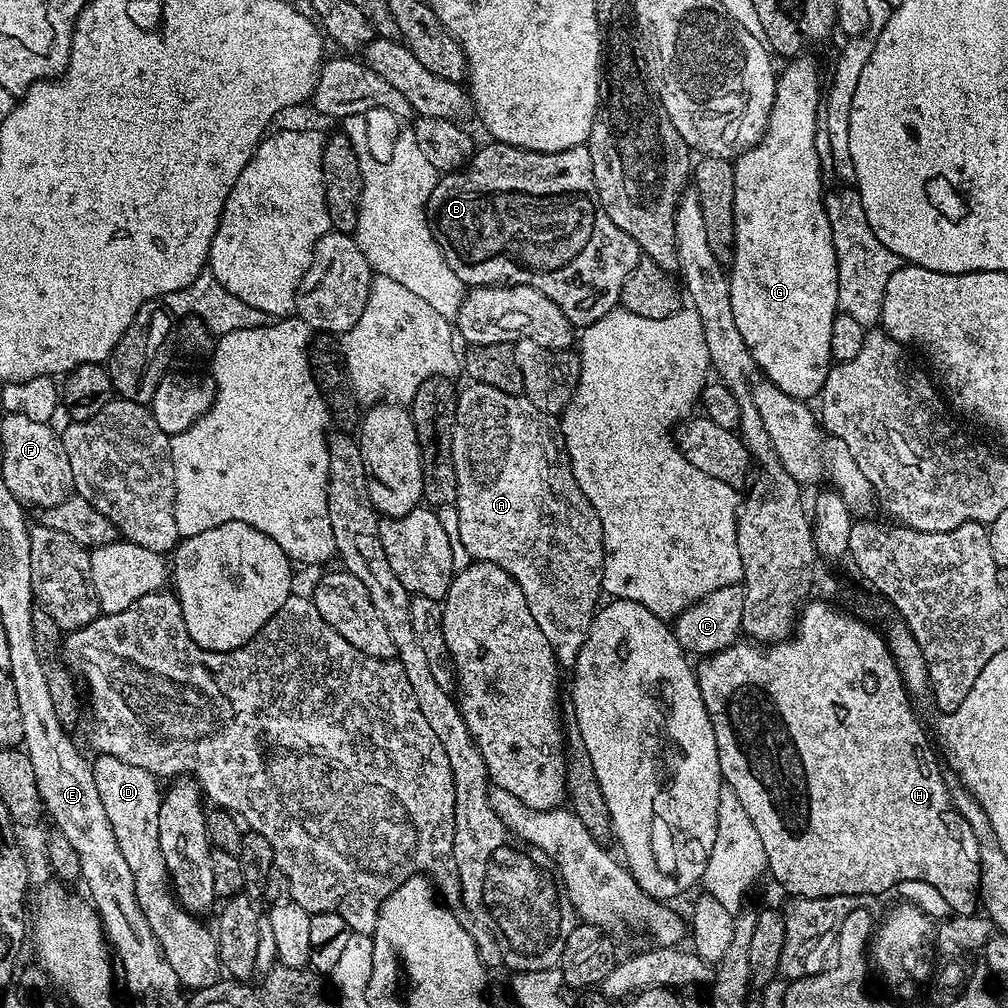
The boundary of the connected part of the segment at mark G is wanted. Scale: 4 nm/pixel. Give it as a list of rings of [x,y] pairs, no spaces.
[[[801,54],[789,59],[783,69],[779,69],[774,90],[774,106],[770,110],[770,118],[766,122],[766,130],[760,141],[750,150],[735,157],[732,169],[734,170],[734,246],[730,271],[728,272],[728,285],[730,286],[730,306],[734,309],[734,322],[742,334],[742,342],[752,355],[752,363],[757,369],[764,371],[763,375],[778,386],[788,396],[797,398],[819,397],[820,388],[826,382],[826,374],[833,363],[832,357],[832,323],[838,317],[838,264],[834,240],[830,234],[830,220],[826,218],[824,209],[824,193],[826,184],[820,181],[820,152],[816,149],[816,136],[818,140],[818,113],[822,108],[822,80],[816,64],[811,55]]]

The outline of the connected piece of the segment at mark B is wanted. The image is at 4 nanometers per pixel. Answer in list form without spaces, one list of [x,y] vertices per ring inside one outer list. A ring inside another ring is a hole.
[[[492,142],[489,145],[489,148],[477,147],[472,153],[471,160],[464,165],[461,171],[441,175],[424,206],[424,214],[428,218],[432,237],[438,250],[442,250],[442,254],[446,258],[446,266],[450,266],[450,270],[454,270],[454,274],[458,274],[458,278],[466,286],[491,286],[493,284],[534,286],[534,290],[542,290],[542,294],[546,294],[546,298],[550,298],[556,303],[558,310],[562,310],[562,314],[566,314],[566,318],[573,326],[598,322],[598,318],[602,318],[611,308],[620,304],[622,286],[626,282],[630,270],[634,270],[634,266],[642,259],[642,253],[640,247],[634,242],[634,238],[630,238],[630,234],[626,234],[621,228],[614,226],[614,222],[610,222],[606,210],[602,210],[594,186],[594,174],[587,147],[581,146],[561,152],[531,152],[509,144]]]

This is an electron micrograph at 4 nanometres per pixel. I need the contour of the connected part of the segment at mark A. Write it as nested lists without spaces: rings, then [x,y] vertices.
[[[468,382],[465,388],[459,389],[456,397],[456,425],[452,427],[452,457],[454,458],[454,474],[458,482],[454,515],[457,518],[458,543],[465,548],[473,561],[485,560],[494,566],[502,566],[514,582],[518,582],[518,590],[526,598],[526,606],[530,606],[530,614],[534,614],[534,622],[538,622],[538,630],[546,634],[546,642],[556,655],[556,663],[561,669],[571,670],[576,666],[578,650],[582,650],[582,642],[586,642],[586,634],[592,625],[592,617],[598,611],[600,596],[604,592],[602,586],[603,565],[600,563],[600,536],[602,525],[599,525],[592,508],[585,503],[587,496],[580,495],[572,474],[568,471],[568,462],[564,457],[564,436],[559,427],[553,426],[554,420],[549,413],[539,412],[523,395],[506,394],[506,390],[498,390],[498,386]]]

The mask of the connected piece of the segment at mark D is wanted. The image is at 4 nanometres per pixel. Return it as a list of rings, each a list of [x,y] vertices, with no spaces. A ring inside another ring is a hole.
[[[97,755],[91,761],[94,782],[98,782],[98,794],[102,794],[102,806],[106,806],[106,818],[110,818],[110,826],[114,830],[114,838],[118,838],[118,846],[122,850],[122,858],[130,866],[130,874],[134,874],[134,894],[142,914],[146,914],[146,922],[150,922],[150,930],[154,930],[154,938],[158,938],[158,946],[178,974],[181,985],[188,990],[208,987],[221,979],[220,955],[216,945],[213,929],[203,924],[203,919],[182,907],[179,899],[174,897],[172,885],[168,878],[166,862],[162,858],[160,839],[158,838],[158,810],[162,799],[162,788],[159,788],[157,777],[152,776],[142,766],[130,766],[130,762],[122,762],[117,756]]]

